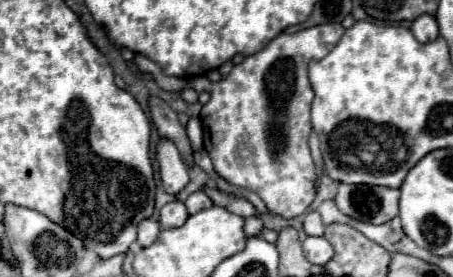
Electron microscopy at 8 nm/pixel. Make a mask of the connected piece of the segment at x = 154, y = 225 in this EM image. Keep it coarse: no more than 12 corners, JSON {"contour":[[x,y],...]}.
{"contour":[[153,219],[137,225],[137,243],[147,247],[157,239],[161,227]]}

